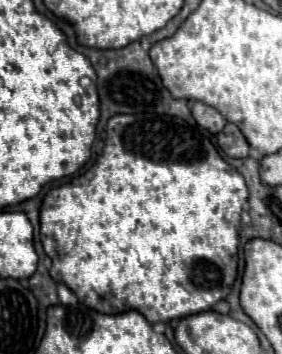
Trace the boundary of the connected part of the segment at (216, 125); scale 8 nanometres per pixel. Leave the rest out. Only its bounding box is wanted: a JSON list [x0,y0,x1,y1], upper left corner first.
[190,101,226,135]

